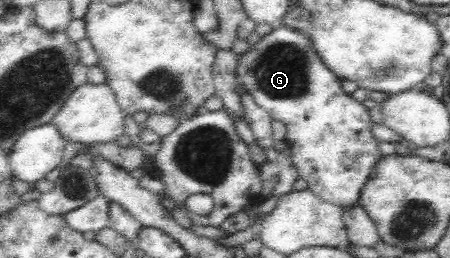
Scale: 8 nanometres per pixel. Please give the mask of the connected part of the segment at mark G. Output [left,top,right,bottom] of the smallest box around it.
[236,24,382,209]

